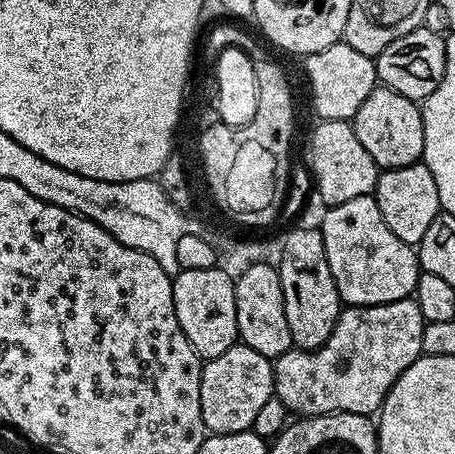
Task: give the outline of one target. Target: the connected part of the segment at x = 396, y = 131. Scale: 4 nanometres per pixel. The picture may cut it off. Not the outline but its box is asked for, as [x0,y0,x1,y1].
[352,86,424,169]

